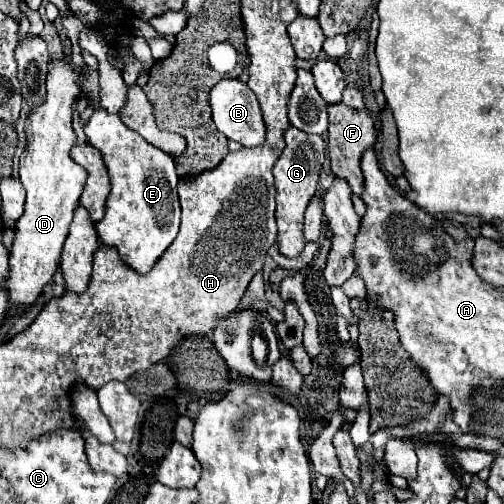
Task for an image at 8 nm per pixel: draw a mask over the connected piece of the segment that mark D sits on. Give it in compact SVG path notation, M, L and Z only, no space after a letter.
M71 53L53 59L47 73L45 101L27 117L27 145L19 167L19 181L27 191L27 201L25 213L15 225L15 241L9 253L11 275L9 281L5 281L9 287L11 309L23 309L23 305L35 303L43 285L51 281L61 257L67 229L79 205L81 189L85 187L85 177L89 177L89 173L85 173L85 169L81 169L81 165L77 165L71 157L71 149L77 143L73 109L81 93L79 77L81 73L71 61Z

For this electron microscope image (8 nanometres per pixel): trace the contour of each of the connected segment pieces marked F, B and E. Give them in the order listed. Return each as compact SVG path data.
M345 103L327 105L329 113L329 155L331 155L331 169L337 177L349 181L355 195L363 193L363 171L361 171L361 157L367 149L373 147L377 139L377 131L373 119L367 111L355 111Z
M221 79L213 89L211 89L211 109L213 109L213 123L217 129L227 137L243 147L259 147L265 141L265 123L261 115L259 101L255 93L249 89L247 83L239 79Z
M97 107L85 123L85 135L89 143L103 153L111 177L105 217L95 223L97 235L105 245L115 245L129 267L147 273L179 233L179 177L175 161L147 143L137 131L129 129L117 113L111 115L101 107Z

